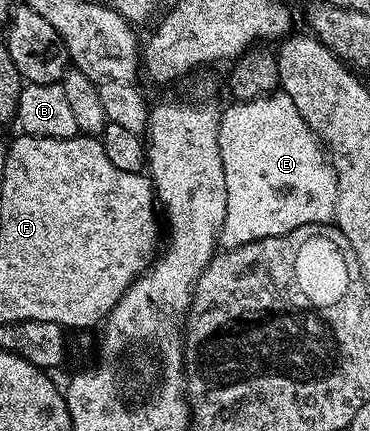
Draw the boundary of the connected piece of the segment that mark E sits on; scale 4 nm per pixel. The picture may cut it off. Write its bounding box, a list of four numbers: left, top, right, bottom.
[218,91,336,249]

